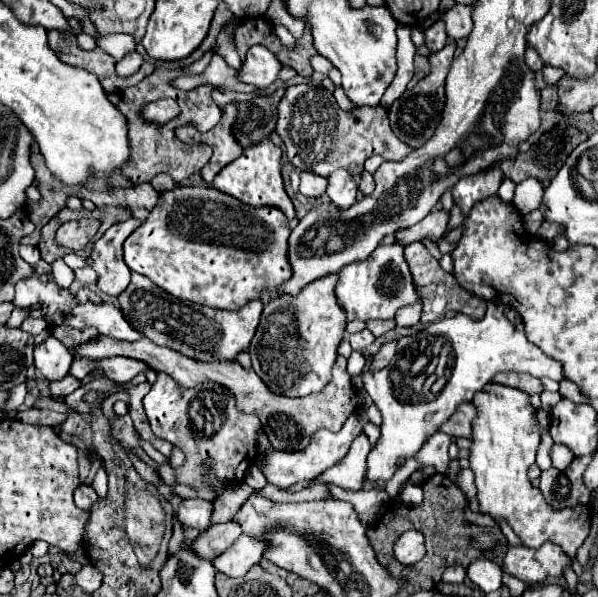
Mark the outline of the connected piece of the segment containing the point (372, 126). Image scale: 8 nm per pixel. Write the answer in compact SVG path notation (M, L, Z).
M307 82L289 86L277 110L279 118L275 132L281 136L287 148L289 162L305 172L329 176L333 170L345 168L357 176L363 172L363 162L373 154L381 154L385 160L403 160L413 152L409 144L401 142L393 134L385 106L363 106L355 108L353 112L345 112L335 102L335 96L323 86L313 86Z

